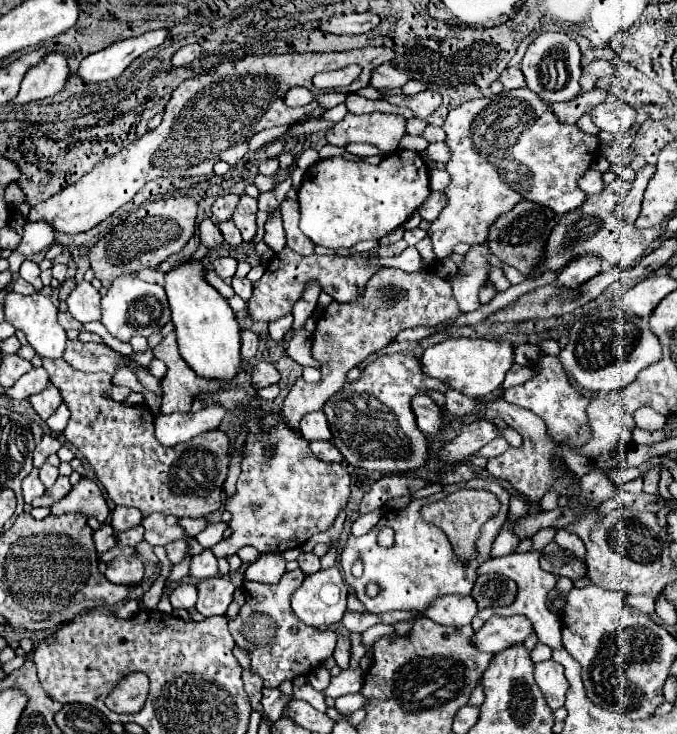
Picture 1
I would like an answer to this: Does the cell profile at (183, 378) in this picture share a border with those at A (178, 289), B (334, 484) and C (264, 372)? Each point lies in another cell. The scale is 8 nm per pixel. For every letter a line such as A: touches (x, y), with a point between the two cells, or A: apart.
A: touches (189, 366)
B: touches (204, 390)
C: apart

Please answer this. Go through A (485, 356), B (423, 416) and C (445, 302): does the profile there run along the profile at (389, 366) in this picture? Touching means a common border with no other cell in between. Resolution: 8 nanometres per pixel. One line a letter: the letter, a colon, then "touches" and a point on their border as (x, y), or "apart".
A: touches (431, 376)
B: touches (414, 415)
C: touches (333, 394)

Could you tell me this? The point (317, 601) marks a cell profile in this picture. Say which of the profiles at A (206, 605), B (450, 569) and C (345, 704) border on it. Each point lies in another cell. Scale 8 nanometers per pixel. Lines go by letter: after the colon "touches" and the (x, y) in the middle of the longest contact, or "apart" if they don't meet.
A: apart
B: touches (344, 577)
C: apart

